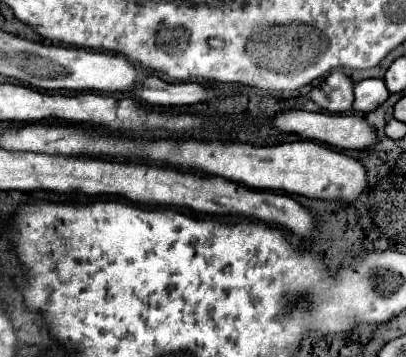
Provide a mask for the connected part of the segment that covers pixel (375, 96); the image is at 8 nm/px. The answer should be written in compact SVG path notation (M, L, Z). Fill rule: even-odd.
M365 79L365 81L359 81L359 83L355 83L353 91L355 91L353 109L361 111L361 113L375 111L389 97L389 91L387 91L383 79Z

